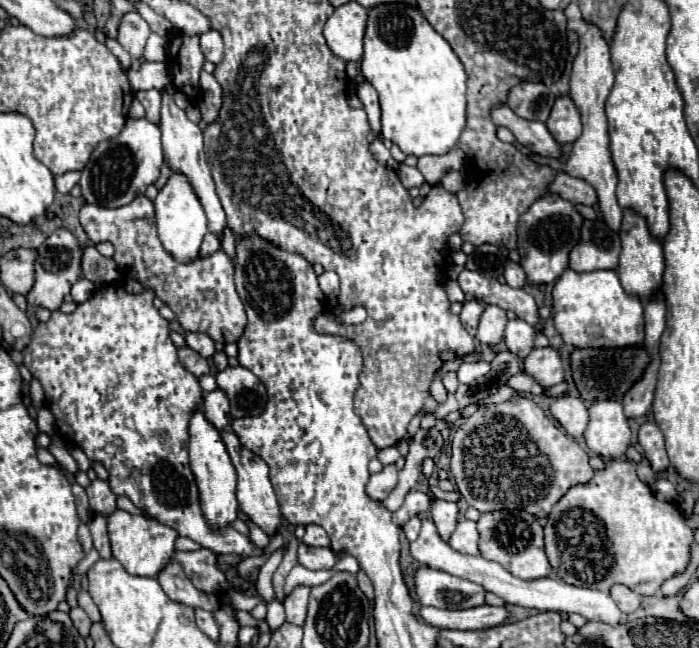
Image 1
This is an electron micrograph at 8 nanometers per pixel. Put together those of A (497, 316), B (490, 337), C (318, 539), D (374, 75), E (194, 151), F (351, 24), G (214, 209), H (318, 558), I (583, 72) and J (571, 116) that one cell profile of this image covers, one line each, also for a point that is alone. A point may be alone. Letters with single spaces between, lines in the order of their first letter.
A B
C
D
E G
F
H
I
J

